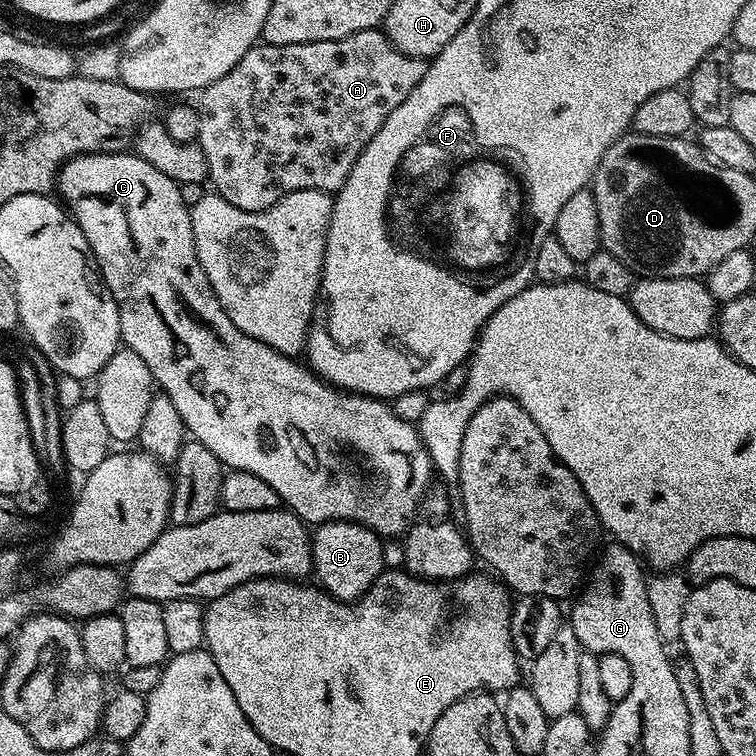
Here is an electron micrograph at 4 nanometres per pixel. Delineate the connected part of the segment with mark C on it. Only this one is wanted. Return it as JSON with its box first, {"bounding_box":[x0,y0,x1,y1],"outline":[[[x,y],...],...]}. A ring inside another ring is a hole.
{"bounding_box":[59,151,434,538],"outline":[[[127,151],[84,152],[80,156],[72,156],[69,160],[65,160],[60,168],[59,192],[63,207],[82,230],[92,255],[96,258],[100,274],[104,277],[104,285],[108,287],[110,294],[116,300],[120,311],[120,338],[123,347],[134,350],[138,358],[146,362],[159,391],[168,396],[170,402],[174,402],[175,408],[178,409],[178,414],[182,414],[182,422],[191,439],[197,440],[202,446],[206,446],[206,450],[214,453],[225,469],[258,474],[262,482],[270,482],[270,486],[274,486],[274,490],[280,495],[281,501],[309,525],[326,524],[329,520],[352,520],[356,524],[366,526],[381,538],[389,538],[388,536],[400,538],[407,533],[417,519],[416,511],[419,508],[421,511],[425,503],[426,493],[430,488],[428,483],[431,482],[432,476],[434,478],[432,459],[428,457],[424,443],[420,441],[417,425],[402,422],[402,418],[394,414],[391,403],[375,400],[372,396],[358,396],[354,392],[332,387],[299,359],[283,356],[278,350],[266,346],[266,342],[258,342],[250,338],[250,334],[238,330],[238,326],[230,322],[226,310],[220,305],[210,286],[204,267],[200,264],[192,233],[192,213],[188,204],[182,202],[179,184],[166,178],[162,170],[150,166],[150,162],[146,162],[141,156],[129,154]]]}

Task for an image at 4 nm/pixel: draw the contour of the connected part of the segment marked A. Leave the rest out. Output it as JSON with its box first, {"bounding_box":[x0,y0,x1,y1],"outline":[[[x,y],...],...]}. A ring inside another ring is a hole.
{"bounding_box":[196,28,425,212],"outline":[[[380,28],[326,42],[256,43],[242,54],[230,74],[222,74],[218,82],[206,85],[199,93],[196,140],[206,154],[208,180],[216,187],[215,195],[238,206],[238,210],[261,212],[298,190],[339,192],[382,122],[422,82],[425,67],[421,57],[402,54]]]}

